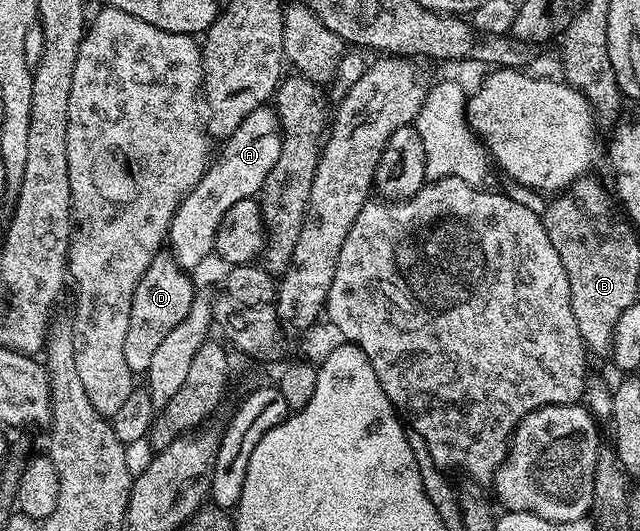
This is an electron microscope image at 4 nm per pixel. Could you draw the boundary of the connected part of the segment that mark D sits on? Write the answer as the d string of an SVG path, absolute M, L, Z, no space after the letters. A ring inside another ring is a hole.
M169 252L158 254L155 260L151 260L147 272L143 272L131 304L131 320L125 345L127 368L131 368L134 375L144 375L151 368L151 359L155 357L159 343L166 338L167 332L171 332L171 328L175 328L175 324L182 322L187 312L191 312L195 287L189 278L192 277Z

